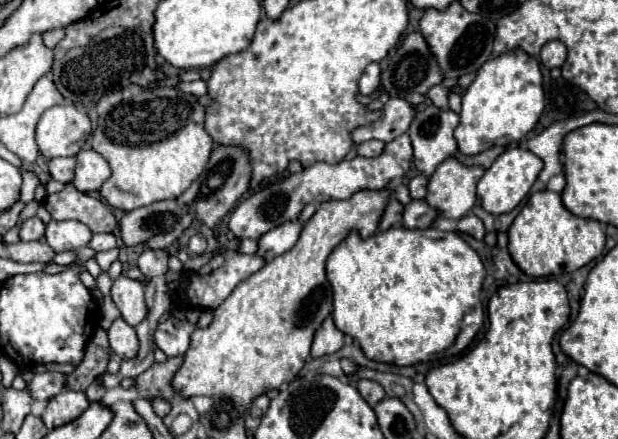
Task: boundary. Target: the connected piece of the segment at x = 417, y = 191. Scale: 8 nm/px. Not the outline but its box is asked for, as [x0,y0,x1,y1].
[408,175,428,199]

